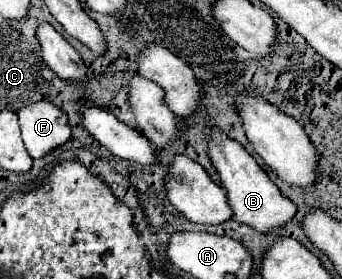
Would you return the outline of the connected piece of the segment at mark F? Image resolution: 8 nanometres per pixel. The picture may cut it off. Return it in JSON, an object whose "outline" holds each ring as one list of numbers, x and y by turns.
{"outline":[[37,101,19,113,23,143,33,159,41,159,71,139,67,115,49,101]]}

